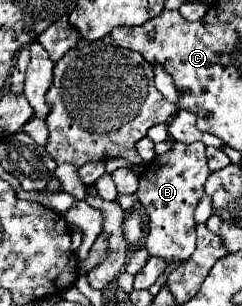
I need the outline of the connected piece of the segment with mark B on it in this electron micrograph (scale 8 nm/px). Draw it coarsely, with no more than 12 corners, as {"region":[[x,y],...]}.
{"region":[[171,142],[139,176],[145,248],[195,250],[193,212],[209,176],[205,144]]}

